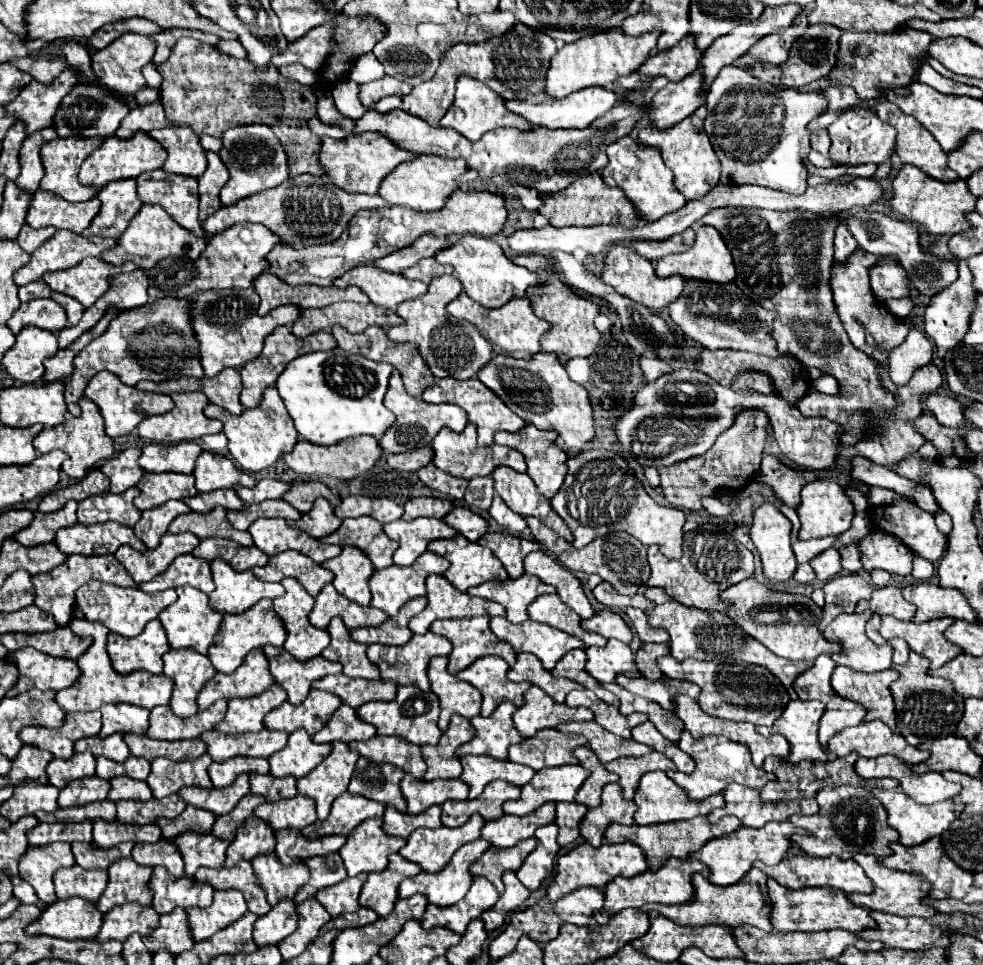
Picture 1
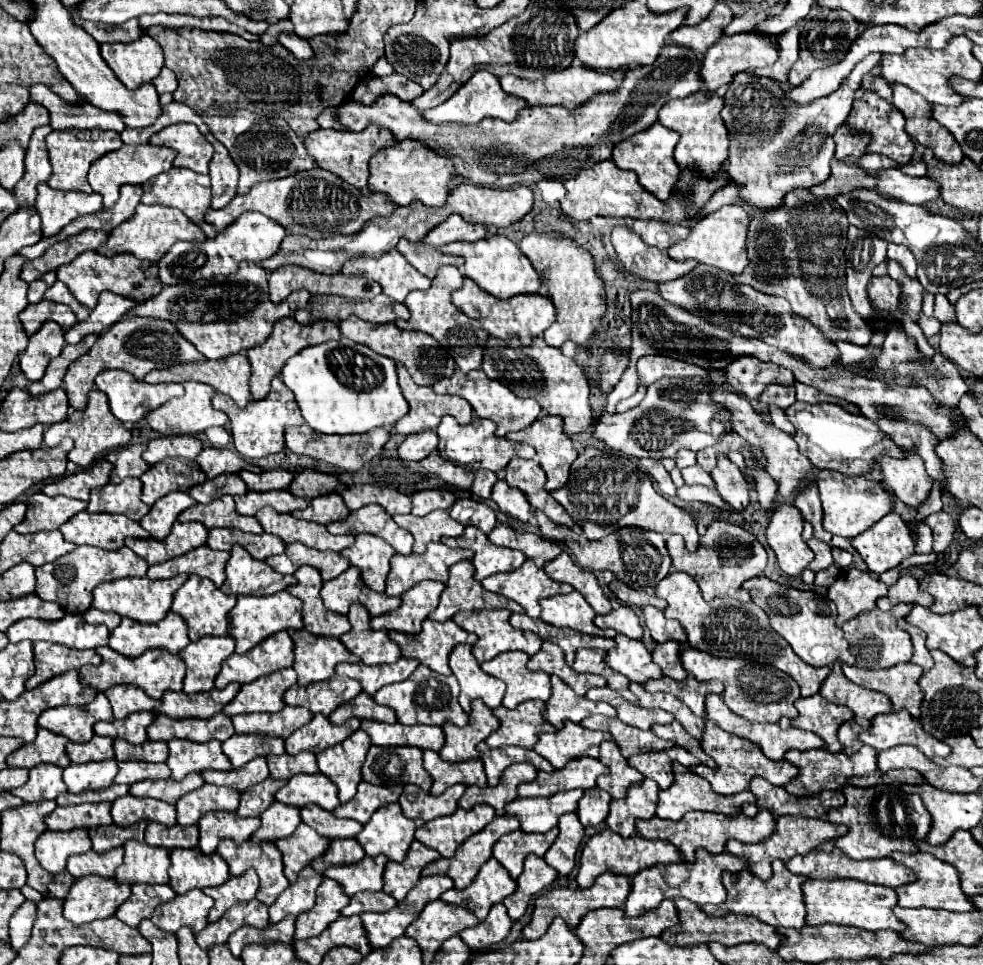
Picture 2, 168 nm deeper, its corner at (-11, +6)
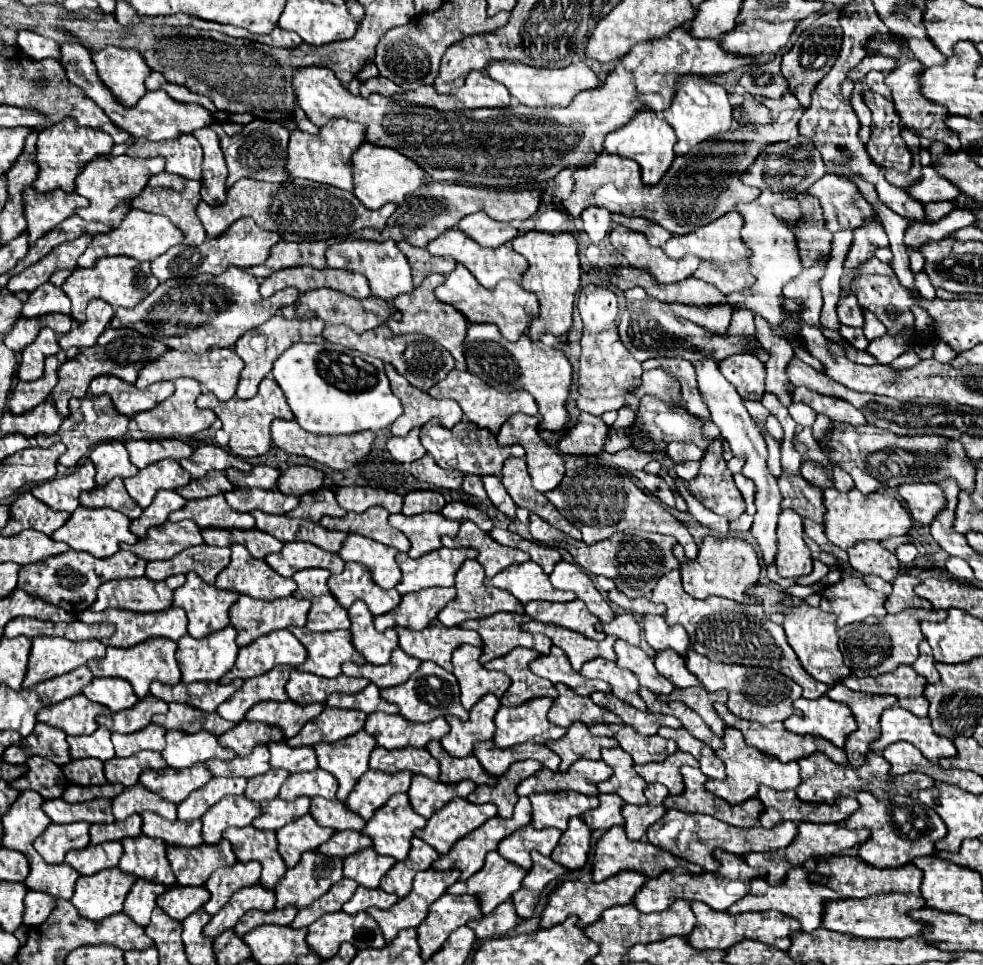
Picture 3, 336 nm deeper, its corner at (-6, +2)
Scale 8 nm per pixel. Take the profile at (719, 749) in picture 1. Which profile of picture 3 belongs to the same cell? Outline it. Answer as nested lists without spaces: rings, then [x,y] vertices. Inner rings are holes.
[[[724,728],[724,736],[722,736],[724,748],[716,750],[716,756],[724,762],[726,766],[726,778],[722,782],[714,782],[708,780],[704,786],[708,792],[716,794],[718,798],[724,798],[730,804],[740,804],[752,796],[756,796],[758,786],[766,784],[772,790],[794,790],[798,788],[800,782],[800,774],[798,774],[798,764],[796,762],[778,762],[774,758],[766,758],[766,754],[760,754],[758,750],[750,748],[744,744],[742,734],[736,728]]]

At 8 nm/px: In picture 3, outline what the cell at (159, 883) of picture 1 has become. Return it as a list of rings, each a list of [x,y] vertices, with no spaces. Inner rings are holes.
[[[226,840],[214,846],[200,844],[196,848],[170,846],[166,852],[178,886],[202,886],[218,868],[236,864],[234,852]]]

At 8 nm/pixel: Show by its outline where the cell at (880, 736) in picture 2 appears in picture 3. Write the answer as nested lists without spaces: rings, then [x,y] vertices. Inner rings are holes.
[[[892,706],[882,712],[880,728],[880,738],[870,746],[872,752],[882,752],[886,746],[904,740],[914,744],[930,762],[938,762],[940,758],[950,758],[956,754],[952,740],[936,736],[928,718],[916,718],[900,706]]]

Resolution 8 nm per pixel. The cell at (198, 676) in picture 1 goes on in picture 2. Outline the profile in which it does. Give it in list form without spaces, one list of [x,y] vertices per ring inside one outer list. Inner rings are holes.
[[[203,636],[185,646],[181,658],[187,664],[185,692],[209,692],[215,688],[215,676],[221,670],[221,664],[235,652],[235,640],[227,636]]]

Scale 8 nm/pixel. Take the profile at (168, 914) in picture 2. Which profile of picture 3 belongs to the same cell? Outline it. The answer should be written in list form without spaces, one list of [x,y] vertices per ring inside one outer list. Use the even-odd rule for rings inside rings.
[[[170,886],[162,896],[158,896],[158,908],[162,908],[172,920],[182,922],[196,910],[200,910],[210,900],[210,892],[204,886]]]

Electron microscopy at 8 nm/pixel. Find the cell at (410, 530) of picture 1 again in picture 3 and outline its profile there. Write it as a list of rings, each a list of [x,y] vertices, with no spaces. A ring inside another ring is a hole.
[[[390,514],[388,522],[392,528],[402,530],[406,534],[406,538],[412,544],[408,552],[412,558],[420,558],[430,550],[438,550],[442,546],[440,538],[442,536],[454,538],[460,526],[460,522],[448,520],[442,514],[416,514],[416,516]]]

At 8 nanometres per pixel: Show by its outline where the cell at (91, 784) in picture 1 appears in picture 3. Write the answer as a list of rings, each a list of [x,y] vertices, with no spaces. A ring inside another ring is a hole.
[[[82,758],[82,760],[72,760],[66,766],[62,766],[62,772],[70,784],[76,786],[102,786],[106,784],[104,778],[104,764],[98,762],[96,758]]]

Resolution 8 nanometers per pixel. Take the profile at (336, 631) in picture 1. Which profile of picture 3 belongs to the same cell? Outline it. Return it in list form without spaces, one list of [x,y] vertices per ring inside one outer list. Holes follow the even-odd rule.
[[[354,602],[348,610],[352,622],[352,646],[366,658],[368,664],[386,664],[392,650],[398,646],[398,636],[392,628],[386,632],[376,632],[374,618],[364,602]]]

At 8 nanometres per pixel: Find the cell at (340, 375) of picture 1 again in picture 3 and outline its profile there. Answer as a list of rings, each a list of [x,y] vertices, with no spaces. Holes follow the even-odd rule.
[[[322,342],[322,344],[294,344],[290,350],[280,354],[280,358],[274,362],[272,376],[282,388],[290,410],[294,412],[296,422],[312,434],[328,434],[328,436],[338,436],[338,434],[354,434],[362,430],[384,430],[388,428],[402,412],[402,402],[392,394],[390,382],[384,374],[384,362],[372,356],[366,356],[358,350],[350,350],[332,342]]]

